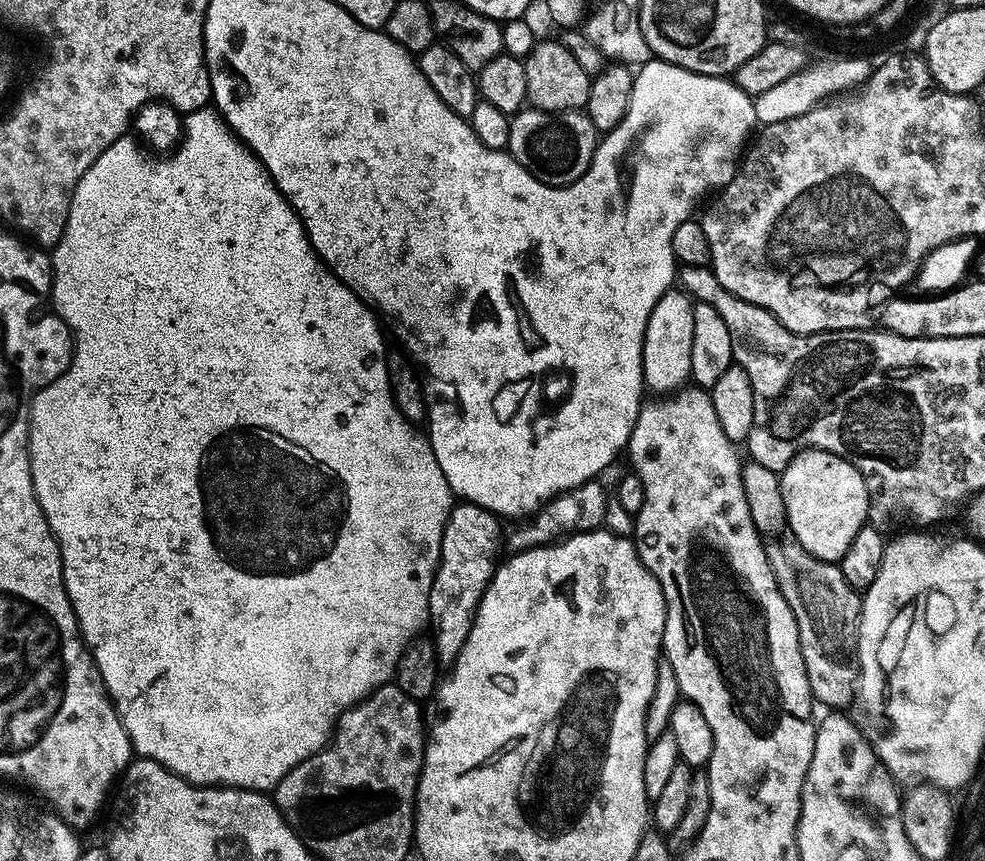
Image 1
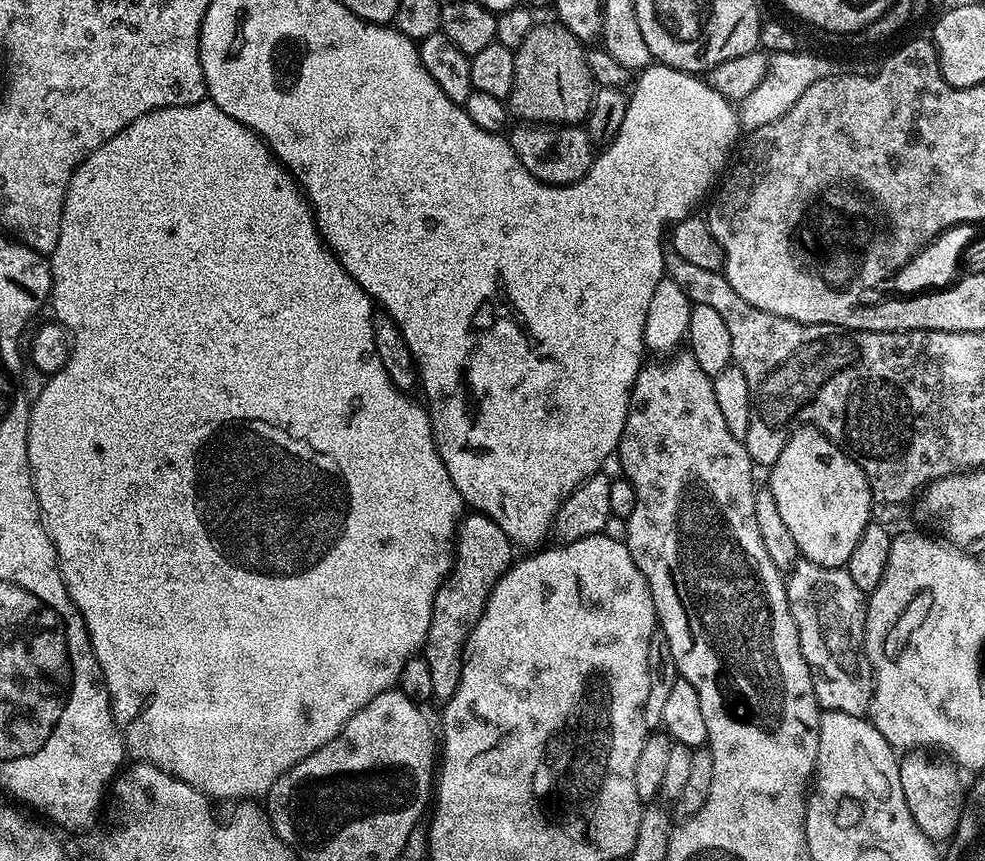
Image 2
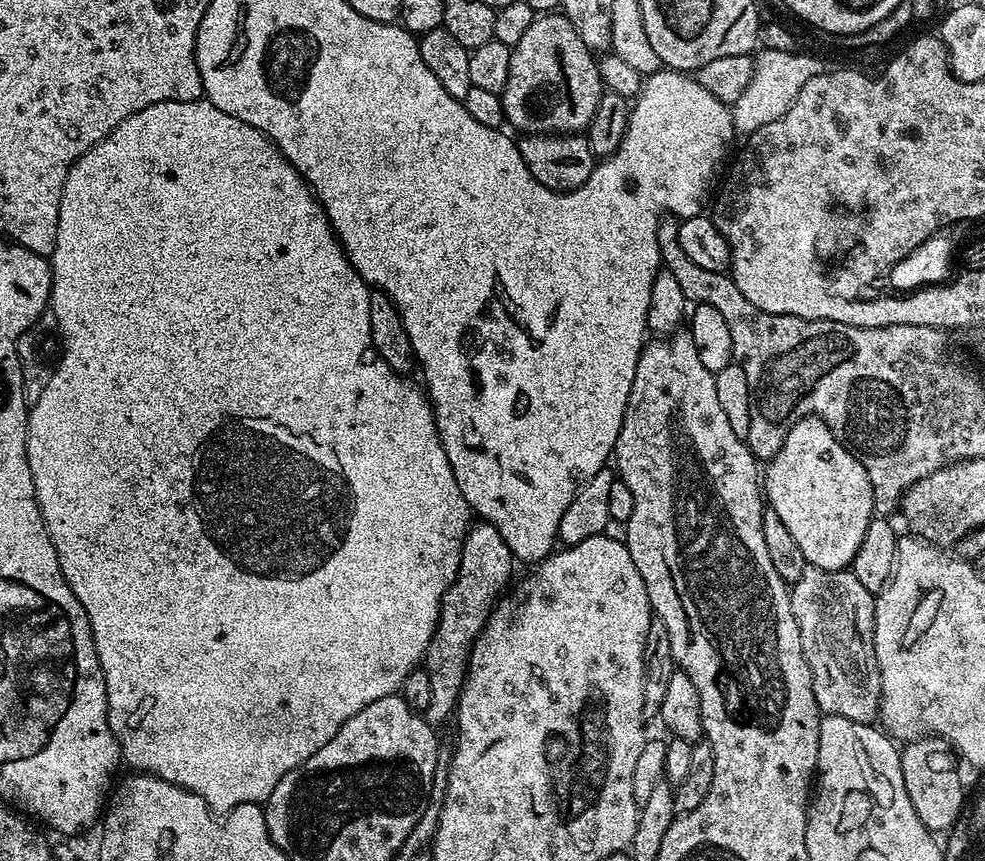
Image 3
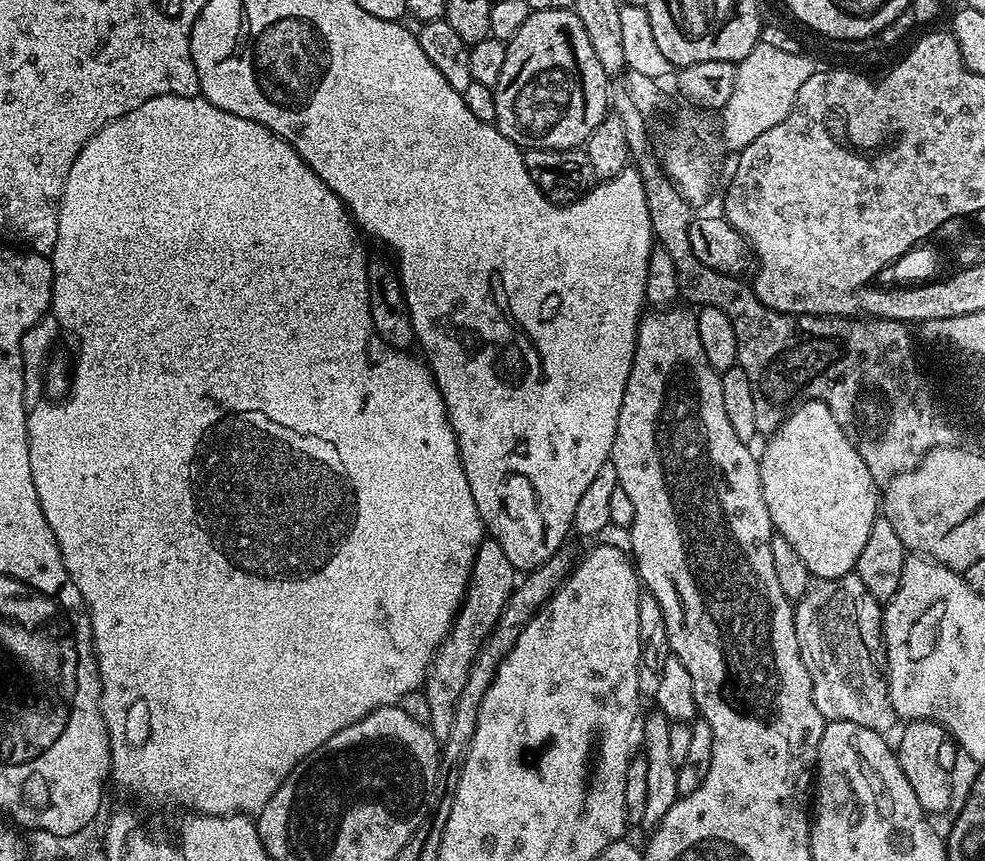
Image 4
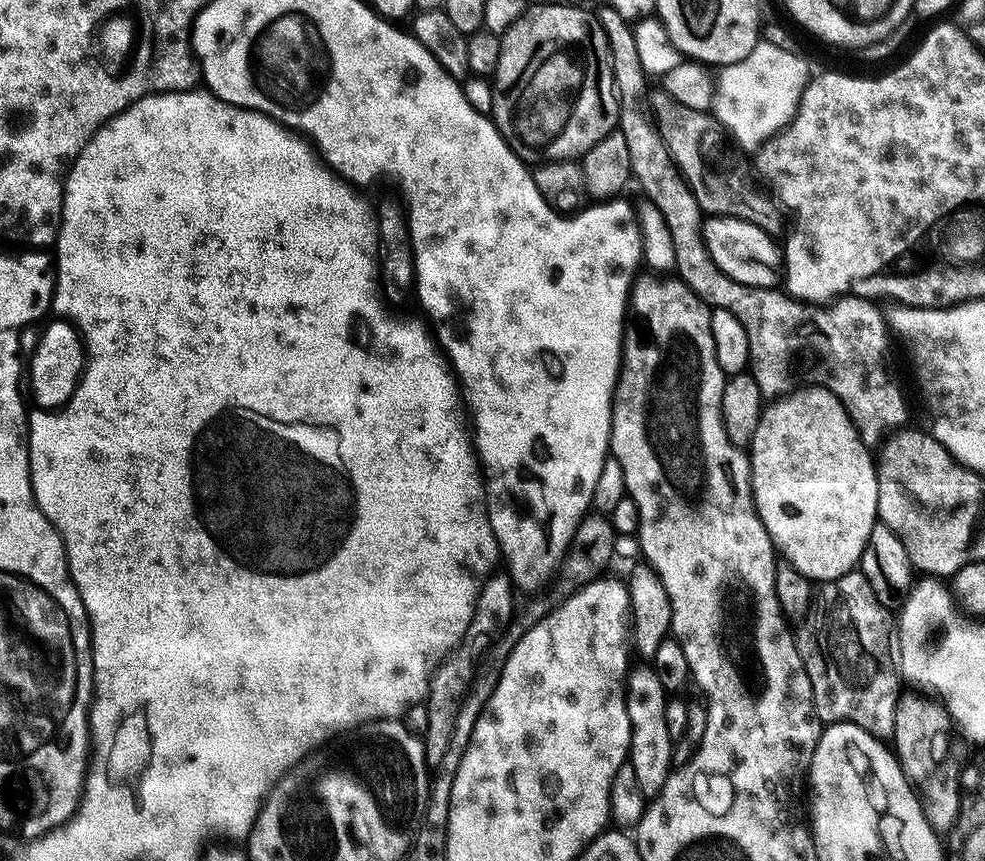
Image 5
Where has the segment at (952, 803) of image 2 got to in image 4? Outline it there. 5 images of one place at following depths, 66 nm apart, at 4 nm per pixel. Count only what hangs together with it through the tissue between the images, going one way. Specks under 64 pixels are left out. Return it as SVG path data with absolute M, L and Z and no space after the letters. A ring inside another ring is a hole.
M913 720L903 725L900 745L895 745L896 760L914 790L914 798L923 806L925 813L944 812L952 804L952 767L956 764L958 748L950 739L947 728L934 720Z

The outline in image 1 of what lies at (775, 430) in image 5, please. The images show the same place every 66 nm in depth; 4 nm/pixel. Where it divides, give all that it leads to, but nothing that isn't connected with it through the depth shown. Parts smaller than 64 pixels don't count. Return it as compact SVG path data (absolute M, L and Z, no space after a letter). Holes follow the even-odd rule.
M805 448L779 473L791 539L819 560L839 562L854 534L868 524L868 491L862 474L846 458L821 448Z

